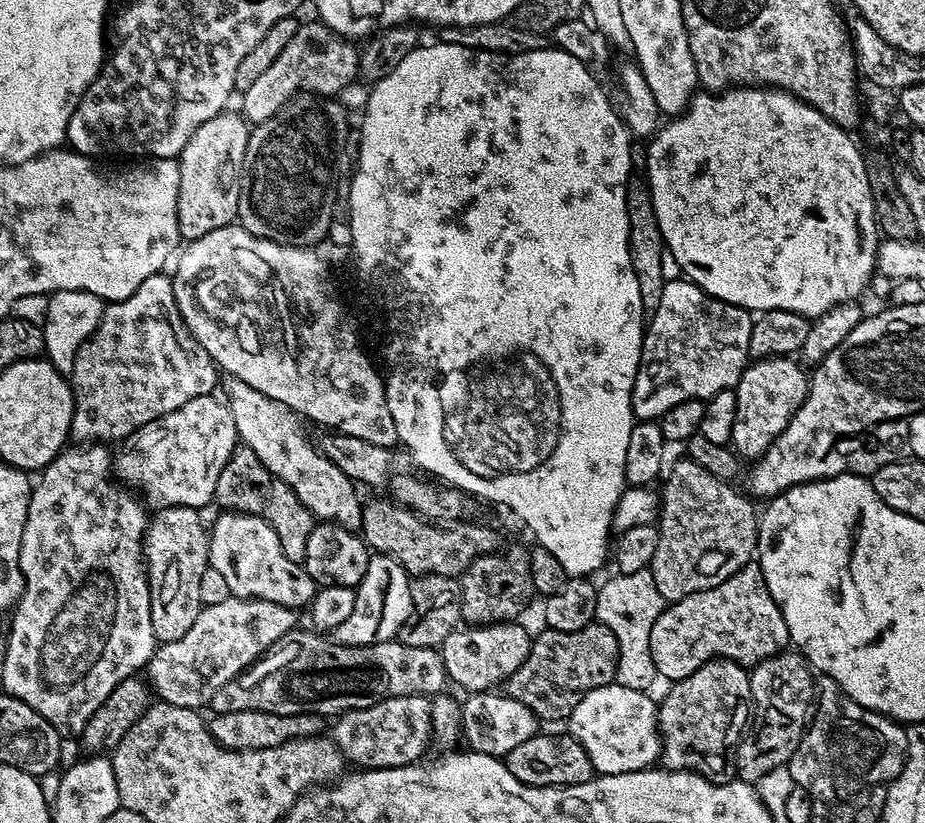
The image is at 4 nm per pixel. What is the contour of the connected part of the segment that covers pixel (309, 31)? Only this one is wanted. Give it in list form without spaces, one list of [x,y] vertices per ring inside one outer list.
[[[301,23],[290,43],[278,54],[278,59],[251,84],[243,89],[242,115],[249,125],[255,126],[274,118],[288,103],[301,94],[321,98],[336,98],[343,88],[357,79],[360,70],[361,49],[351,40],[332,32],[322,23]]]

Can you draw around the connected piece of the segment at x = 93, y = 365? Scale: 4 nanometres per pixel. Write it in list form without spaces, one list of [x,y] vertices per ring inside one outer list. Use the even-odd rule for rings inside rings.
[[[156,272],[146,278],[130,298],[105,307],[96,333],[81,346],[74,358],[70,383],[76,403],[70,436],[77,445],[87,446],[93,442],[123,441],[135,429],[178,410],[178,406],[186,406],[190,398],[213,395],[218,388],[218,369],[210,354],[202,350],[184,325],[174,296],[172,276]]]

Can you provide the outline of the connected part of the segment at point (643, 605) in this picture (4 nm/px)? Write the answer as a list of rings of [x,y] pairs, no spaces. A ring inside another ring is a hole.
[[[649,567],[632,574],[612,575],[596,592],[595,621],[606,625],[615,636],[619,646],[618,666],[615,683],[627,689],[647,691],[650,684],[657,679],[654,660],[650,655],[650,632],[654,622],[661,616],[666,602],[658,592],[654,576]]]

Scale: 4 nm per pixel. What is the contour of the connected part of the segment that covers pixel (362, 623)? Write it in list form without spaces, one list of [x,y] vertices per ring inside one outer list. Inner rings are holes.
[[[373,555],[368,561],[368,569],[356,590],[354,611],[350,618],[342,622],[330,634],[337,644],[346,646],[366,646],[379,644],[381,640],[395,640],[400,635],[400,628],[412,613],[410,573],[392,556]]]

